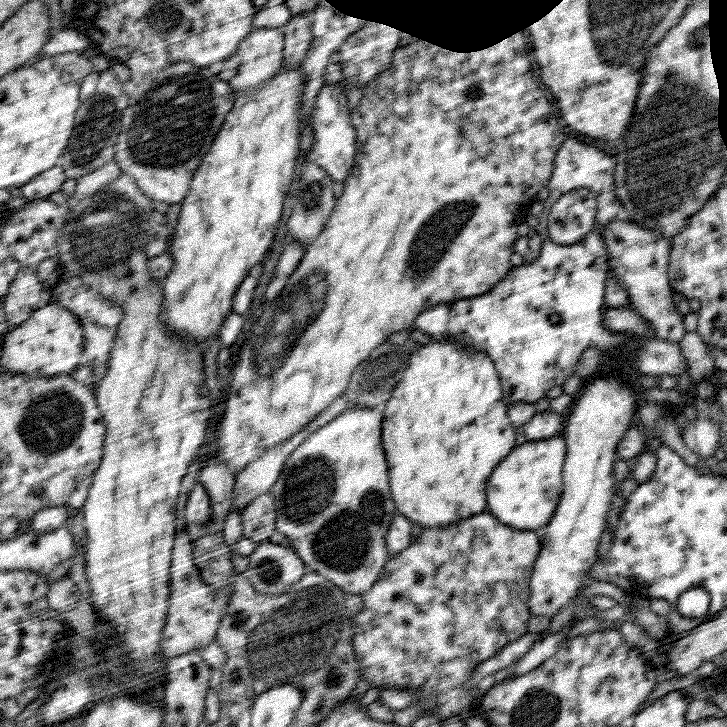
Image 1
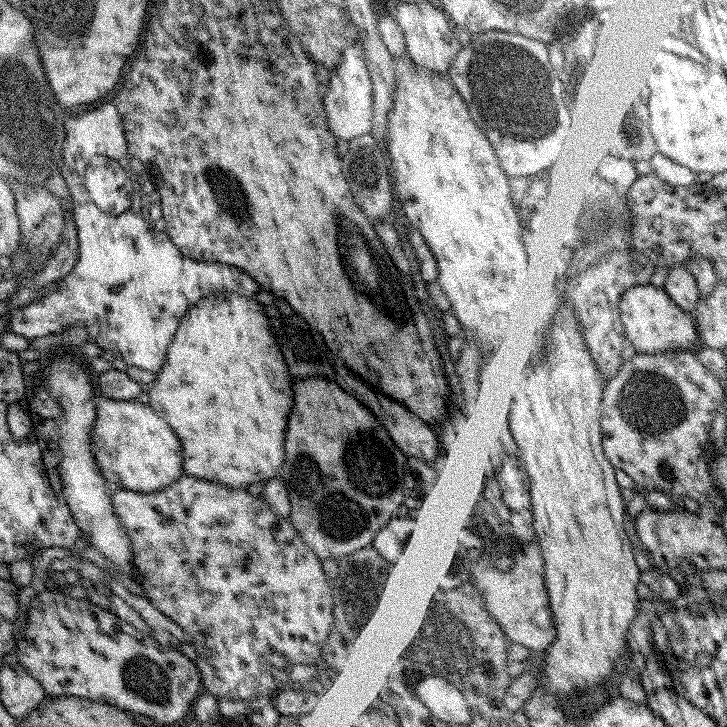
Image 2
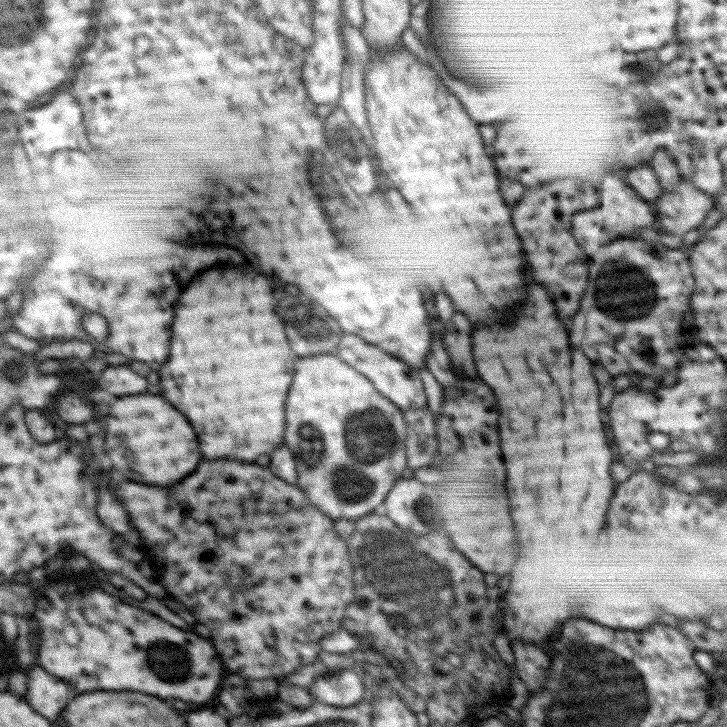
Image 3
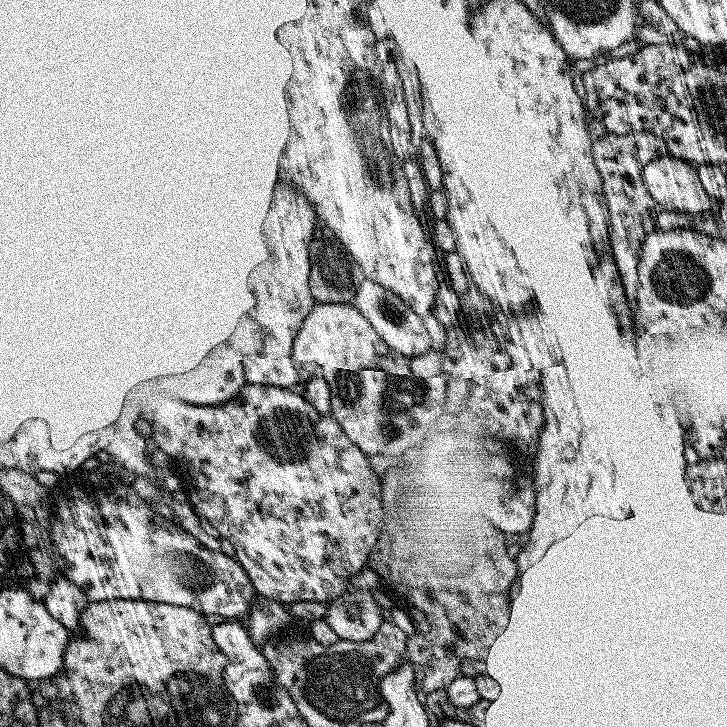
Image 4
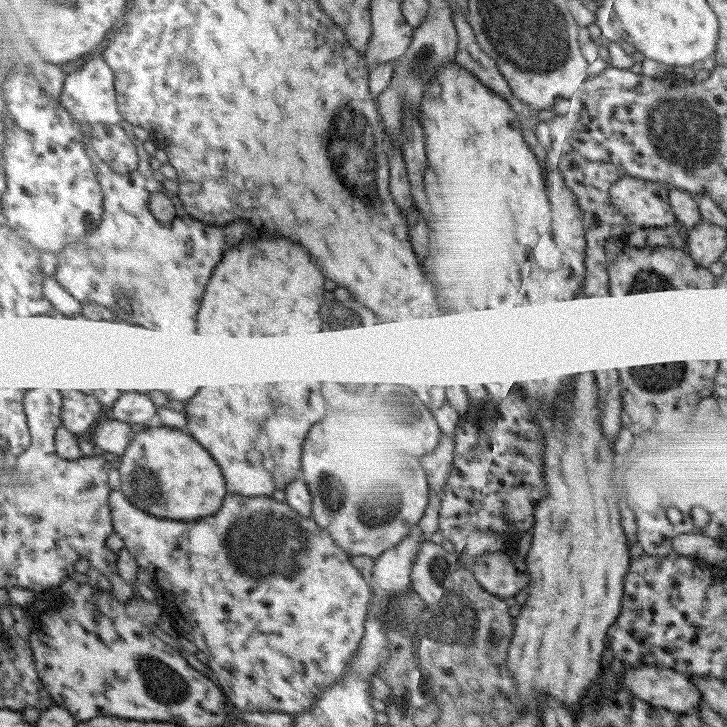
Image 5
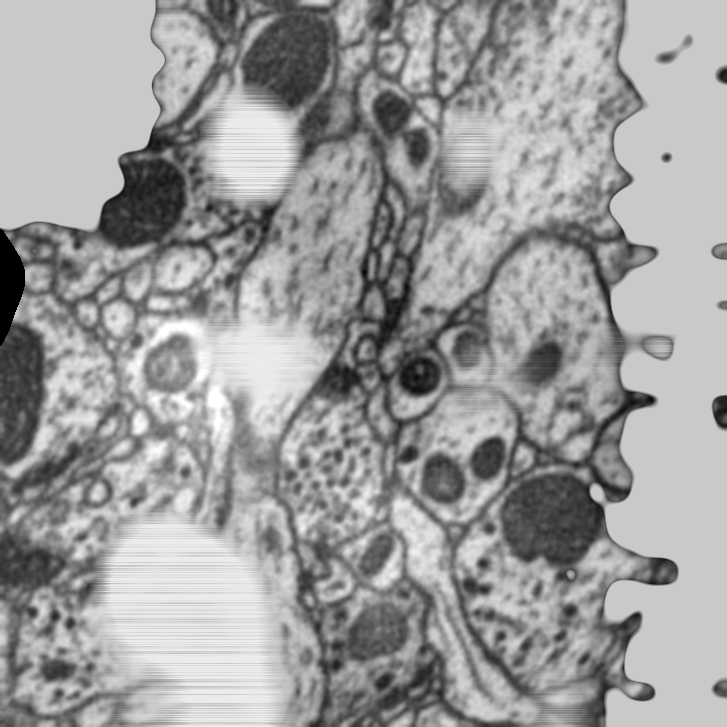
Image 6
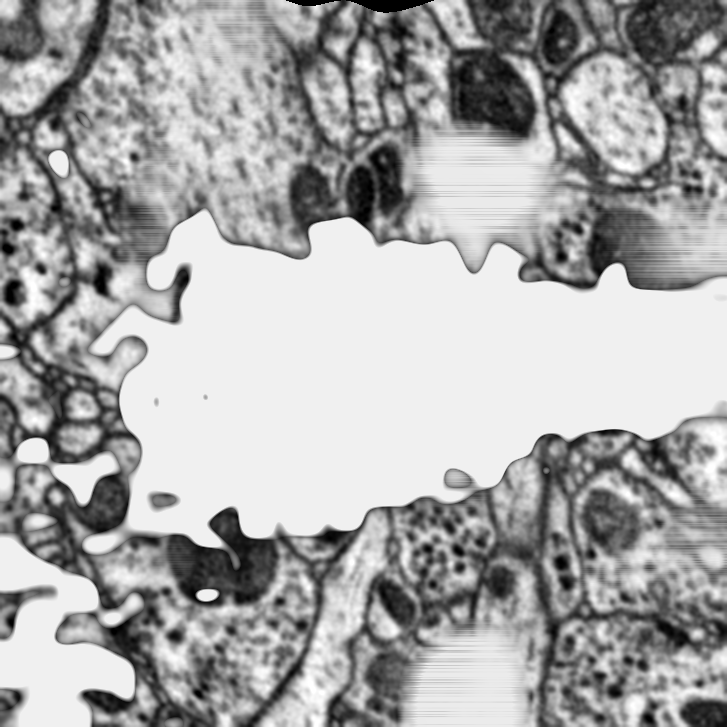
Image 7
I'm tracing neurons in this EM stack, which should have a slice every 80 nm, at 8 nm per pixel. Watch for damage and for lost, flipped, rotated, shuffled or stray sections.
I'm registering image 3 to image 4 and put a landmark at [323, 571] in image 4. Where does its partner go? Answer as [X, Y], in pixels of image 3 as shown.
[296, 641]

